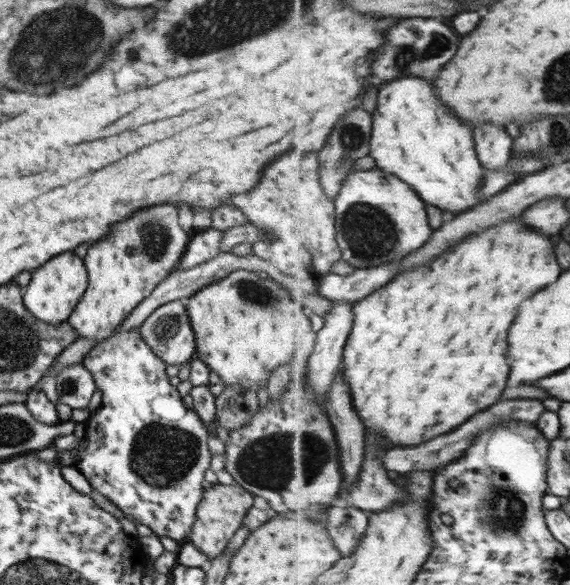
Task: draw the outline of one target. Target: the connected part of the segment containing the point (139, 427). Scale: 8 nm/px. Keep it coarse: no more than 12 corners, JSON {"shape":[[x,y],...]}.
{"shape":[[140,326],[81,365],[102,405],[75,467],[184,543],[209,429]]}

